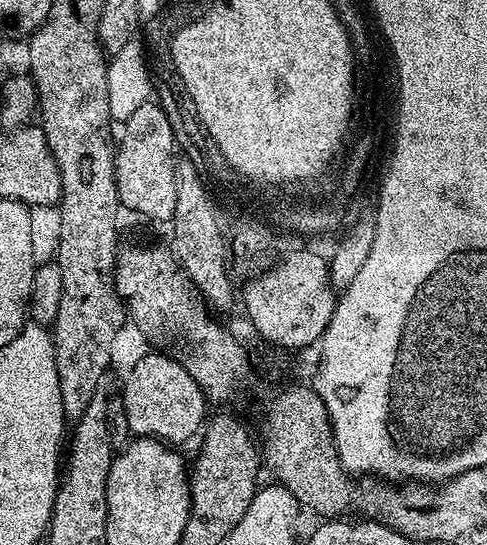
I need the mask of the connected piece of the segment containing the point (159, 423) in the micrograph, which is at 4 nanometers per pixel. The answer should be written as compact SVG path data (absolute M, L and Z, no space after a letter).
M147 355L144 359L136 358L129 370L131 372L123 383L121 398L125 417L129 417L132 436L158 439L168 445L180 445L179 443L189 442L195 434L200 434L208 418L209 400L178 358Z

